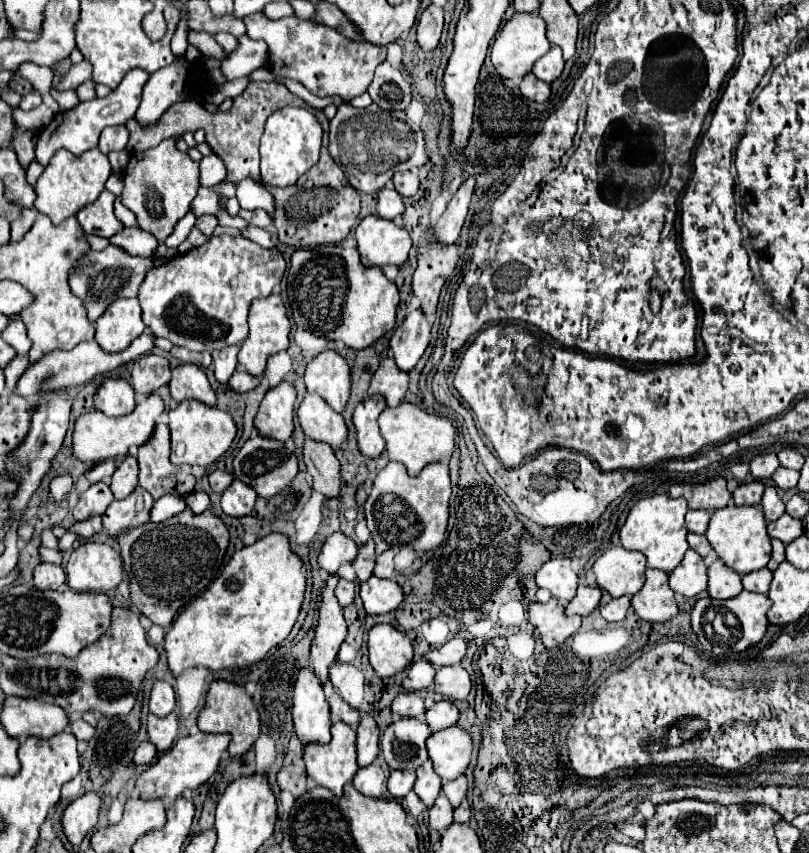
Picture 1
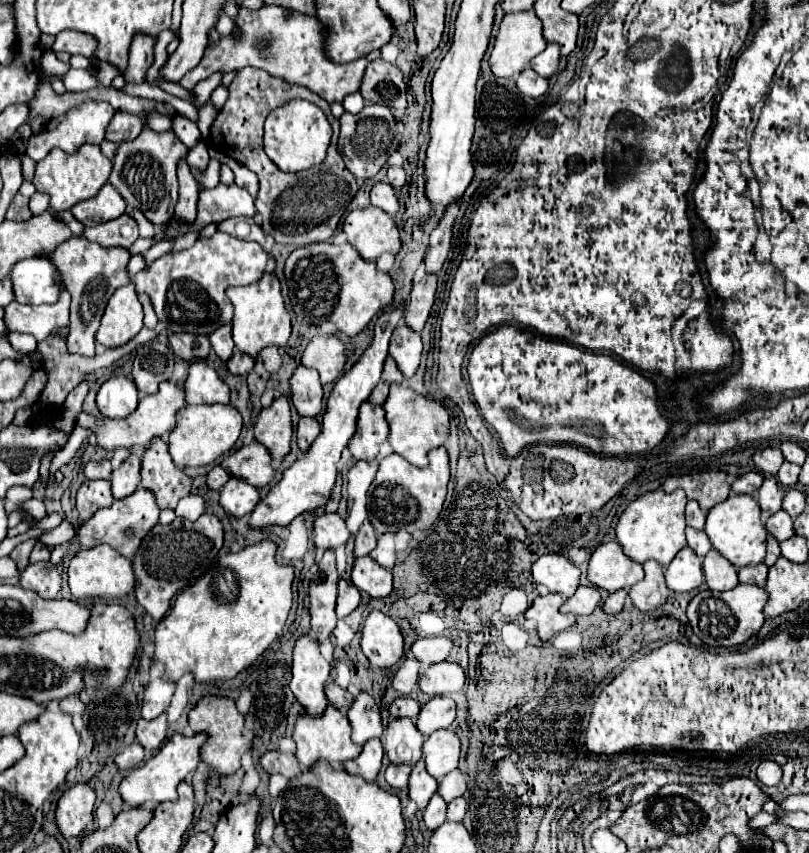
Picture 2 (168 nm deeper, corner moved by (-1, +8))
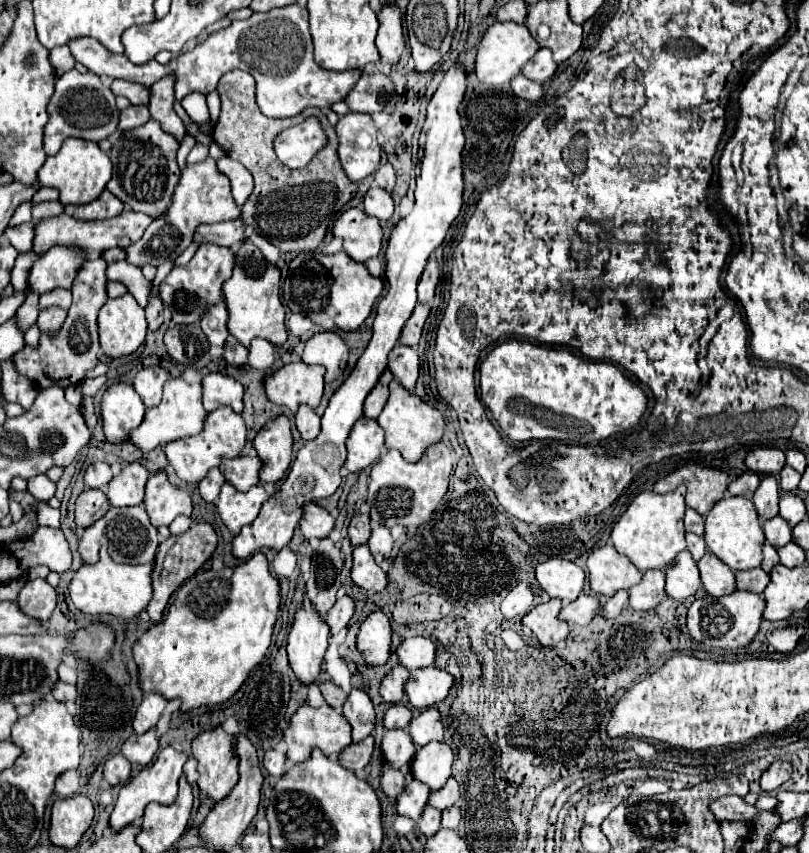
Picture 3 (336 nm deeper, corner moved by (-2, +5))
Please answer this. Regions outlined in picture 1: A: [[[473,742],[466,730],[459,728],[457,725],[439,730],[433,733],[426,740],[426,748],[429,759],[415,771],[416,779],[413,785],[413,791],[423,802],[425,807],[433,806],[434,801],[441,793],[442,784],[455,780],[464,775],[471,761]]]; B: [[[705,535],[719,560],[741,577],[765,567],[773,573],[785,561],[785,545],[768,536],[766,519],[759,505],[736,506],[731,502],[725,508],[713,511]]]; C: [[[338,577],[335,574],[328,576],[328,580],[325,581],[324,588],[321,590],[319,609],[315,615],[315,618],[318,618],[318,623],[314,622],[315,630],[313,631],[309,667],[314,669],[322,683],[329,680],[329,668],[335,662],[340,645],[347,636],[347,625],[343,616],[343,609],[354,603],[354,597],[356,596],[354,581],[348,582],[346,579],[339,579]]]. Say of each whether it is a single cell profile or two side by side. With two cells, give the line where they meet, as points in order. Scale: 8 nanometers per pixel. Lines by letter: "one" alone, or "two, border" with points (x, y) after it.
A: two, border (428, 759), (431, 761), (433, 770), (442, 783)
B: two, border (771, 539), (770, 558), (767, 561), (767, 566)
C: two, border (339, 579), (335, 585), (334, 594), (338, 606), (342, 609)

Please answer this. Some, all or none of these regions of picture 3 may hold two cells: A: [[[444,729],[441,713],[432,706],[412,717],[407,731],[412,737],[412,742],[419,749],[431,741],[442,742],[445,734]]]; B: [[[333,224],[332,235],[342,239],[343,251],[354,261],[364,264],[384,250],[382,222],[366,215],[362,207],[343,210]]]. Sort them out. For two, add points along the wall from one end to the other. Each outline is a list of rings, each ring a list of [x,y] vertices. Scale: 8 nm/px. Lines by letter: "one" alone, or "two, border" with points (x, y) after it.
A: one
B: one

